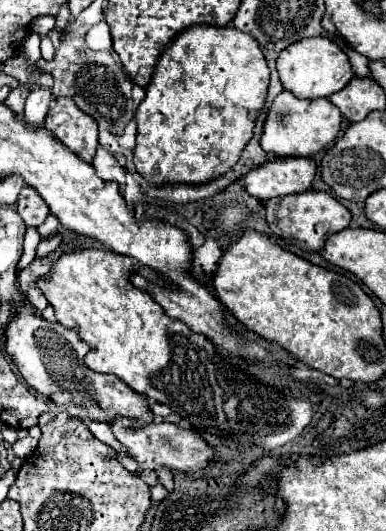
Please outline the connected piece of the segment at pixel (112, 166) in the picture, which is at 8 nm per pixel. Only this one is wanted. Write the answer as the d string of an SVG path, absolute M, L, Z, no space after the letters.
M98 148L94 156L94 168L102 176L102 180L116 182L120 186L120 192L124 192L124 182L126 182L126 168L116 162L116 158L106 152L104 148Z

